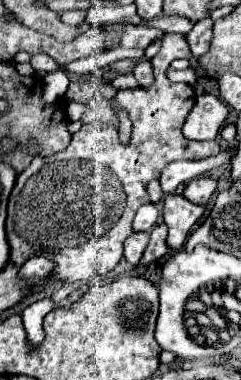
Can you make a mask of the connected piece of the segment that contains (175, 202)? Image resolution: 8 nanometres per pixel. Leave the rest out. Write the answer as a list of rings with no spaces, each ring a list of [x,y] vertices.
[[[167,194],[163,198],[163,224],[167,224],[167,246],[173,250],[183,248],[191,228],[197,224],[197,220],[203,216],[205,208],[199,204],[189,202],[185,196]]]

